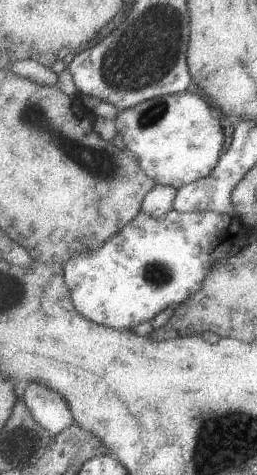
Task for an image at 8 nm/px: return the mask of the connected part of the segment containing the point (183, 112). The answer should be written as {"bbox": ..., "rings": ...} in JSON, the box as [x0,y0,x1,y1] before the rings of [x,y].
{"bbox":[115,91,225,188],"rings":[[[183,91],[152,98],[118,112],[115,121],[125,148],[135,156],[143,172],[159,185],[179,188],[207,178],[222,158],[225,123],[213,116],[209,102],[199,94]]]}

